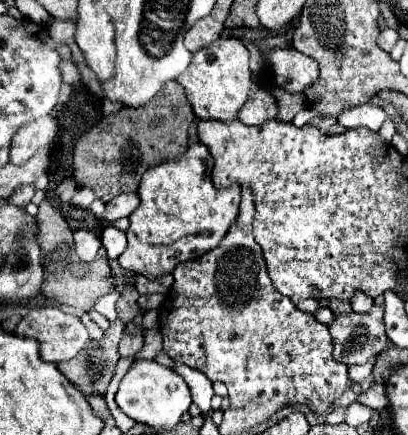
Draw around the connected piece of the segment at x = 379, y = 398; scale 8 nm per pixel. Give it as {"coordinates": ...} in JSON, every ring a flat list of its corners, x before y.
{"coordinates":[[373,383,365,393,359,395,357,399,359,403,371,407,371,409,377,409,381,411,385,405,387,405,387,391,385,391,385,385,383,383]]}

